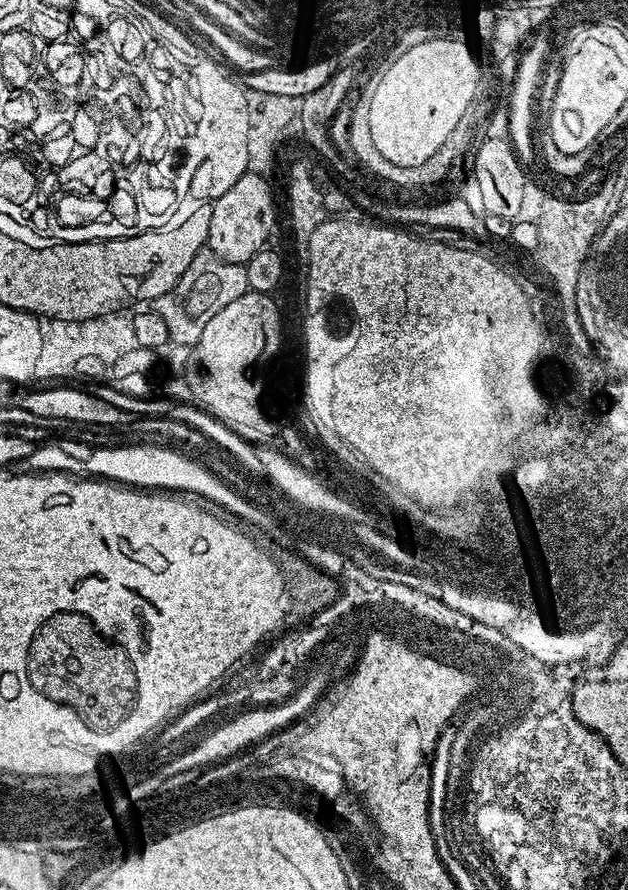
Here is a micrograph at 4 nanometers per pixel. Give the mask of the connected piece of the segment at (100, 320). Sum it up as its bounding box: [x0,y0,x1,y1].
[40,314,136,382]

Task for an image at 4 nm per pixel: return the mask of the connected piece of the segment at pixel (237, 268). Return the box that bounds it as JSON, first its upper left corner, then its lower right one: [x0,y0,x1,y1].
[154,246,248,346]

